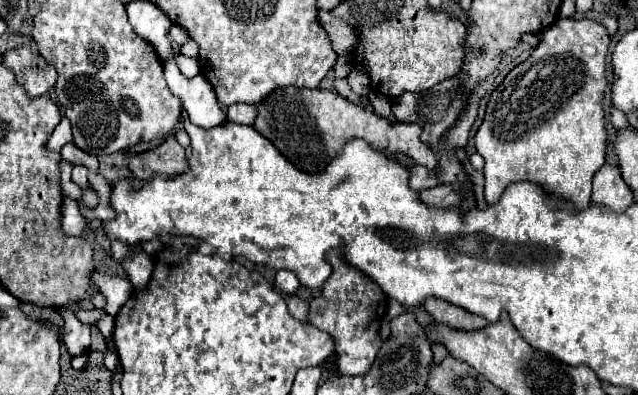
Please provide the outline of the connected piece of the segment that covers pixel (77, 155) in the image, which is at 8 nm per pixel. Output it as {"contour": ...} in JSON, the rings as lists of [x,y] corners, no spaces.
{"contour":[[[66,143],[66,145],[64,145],[64,151],[60,151],[60,155],[62,155],[62,159],[70,161],[72,165],[84,165],[84,167],[88,167],[88,169],[92,169],[92,171],[98,171],[98,161],[96,161],[96,157],[84,153],[84,151],[78,149],[74,143]]]}

